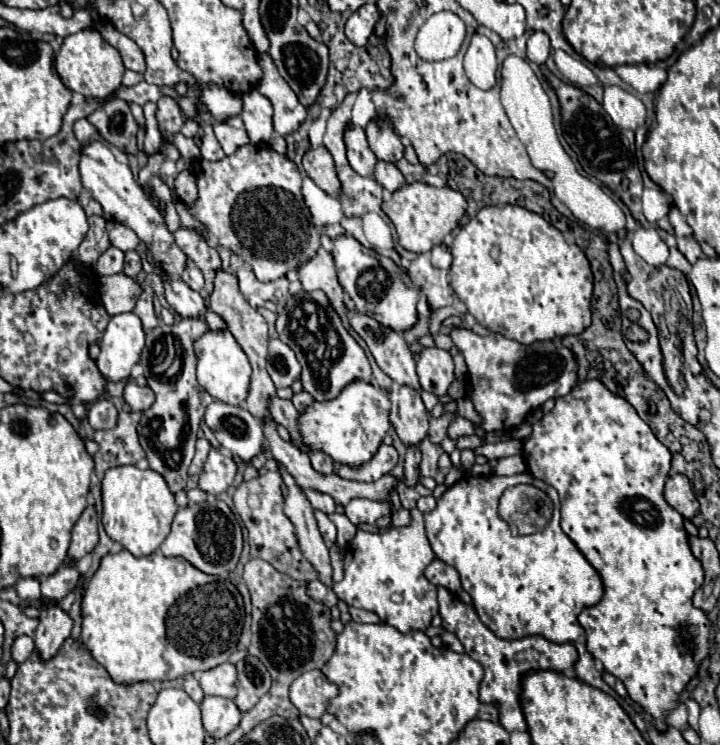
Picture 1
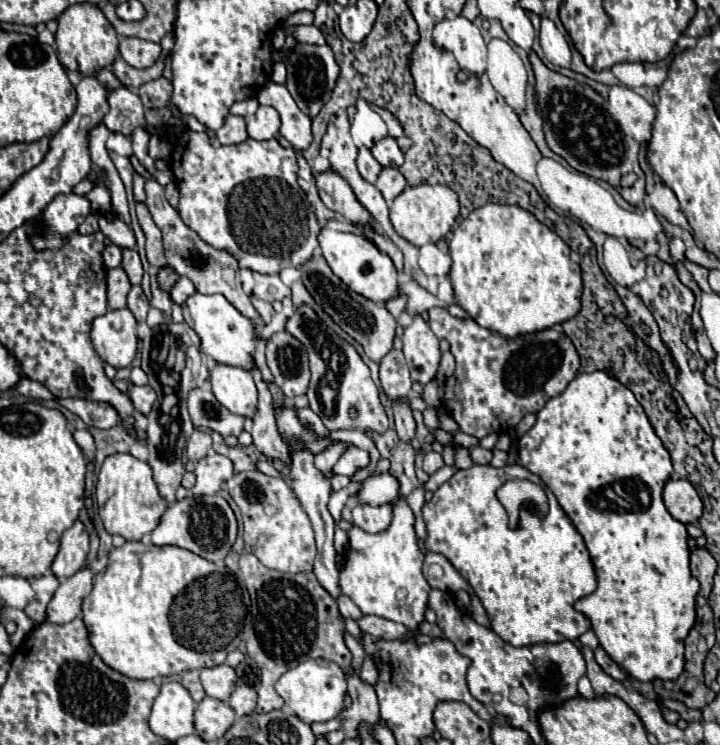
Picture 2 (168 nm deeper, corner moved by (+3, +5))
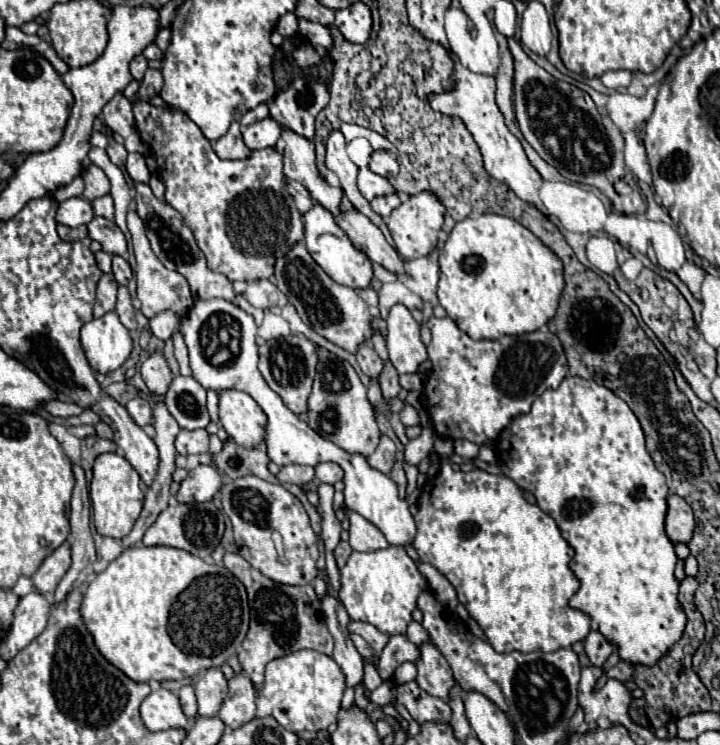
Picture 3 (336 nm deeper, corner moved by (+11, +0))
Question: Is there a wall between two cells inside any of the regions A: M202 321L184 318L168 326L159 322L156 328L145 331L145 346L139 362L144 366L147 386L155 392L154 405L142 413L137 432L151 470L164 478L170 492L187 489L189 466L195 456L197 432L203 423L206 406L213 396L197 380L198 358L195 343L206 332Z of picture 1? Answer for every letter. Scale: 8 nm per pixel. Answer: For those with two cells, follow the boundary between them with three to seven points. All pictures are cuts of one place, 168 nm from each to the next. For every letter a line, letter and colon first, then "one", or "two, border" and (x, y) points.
A: one

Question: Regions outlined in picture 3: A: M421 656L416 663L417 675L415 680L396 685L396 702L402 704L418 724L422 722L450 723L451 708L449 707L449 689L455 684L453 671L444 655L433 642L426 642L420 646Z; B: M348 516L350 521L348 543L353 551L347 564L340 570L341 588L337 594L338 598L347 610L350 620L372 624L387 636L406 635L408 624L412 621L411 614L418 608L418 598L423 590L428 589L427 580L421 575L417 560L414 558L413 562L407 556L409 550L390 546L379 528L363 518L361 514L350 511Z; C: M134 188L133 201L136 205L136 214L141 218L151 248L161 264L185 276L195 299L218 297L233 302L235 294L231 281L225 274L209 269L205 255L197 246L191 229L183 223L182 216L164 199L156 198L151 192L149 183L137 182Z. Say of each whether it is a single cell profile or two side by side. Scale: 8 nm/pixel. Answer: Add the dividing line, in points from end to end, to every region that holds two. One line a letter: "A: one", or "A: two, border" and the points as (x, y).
A: two, border (415, 679), (416, 683), (426, 692), (447, 701)
B: two, border (389, 545), (373, 551), (353, 551)
C: one

